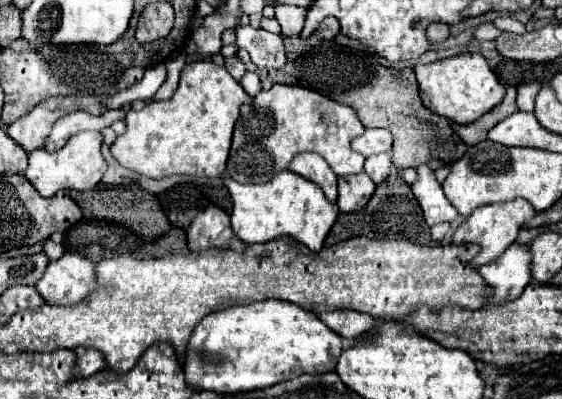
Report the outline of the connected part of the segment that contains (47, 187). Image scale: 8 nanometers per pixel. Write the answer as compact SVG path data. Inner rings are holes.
M80 132L72 136L64 148L56 150L56 154L46 150L34 150L28 154L30 162L24 172L24 178L28 178L28 182L44 198L54 196L58 190L92 190L106 172L106 160L100 154L100 146L102 132Z

